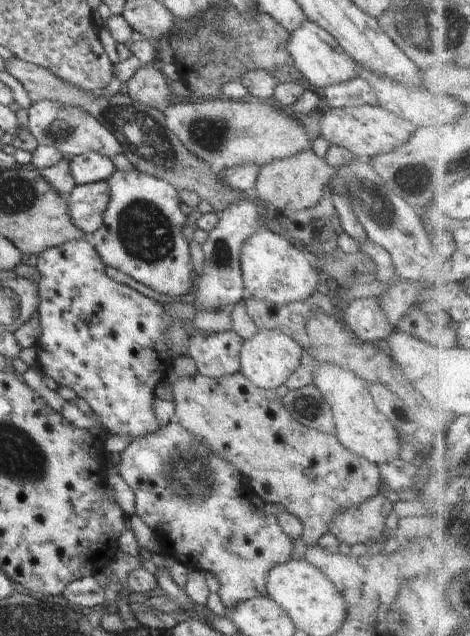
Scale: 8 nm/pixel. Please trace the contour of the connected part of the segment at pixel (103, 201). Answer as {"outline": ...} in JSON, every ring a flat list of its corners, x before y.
{"outline":[[108,181,76,185,68,196,69,217,86,235,96,232,108,208,111,192]]}

